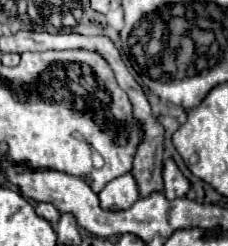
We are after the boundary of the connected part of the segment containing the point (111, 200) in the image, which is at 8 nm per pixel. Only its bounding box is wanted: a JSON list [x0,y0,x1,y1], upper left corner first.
[100,173,138,211]

